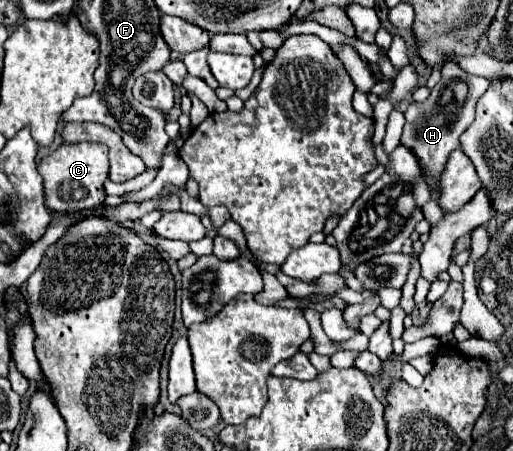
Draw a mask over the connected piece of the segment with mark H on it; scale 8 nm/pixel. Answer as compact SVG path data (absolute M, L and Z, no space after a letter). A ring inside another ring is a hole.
M447 61L445 67L441 69L441 83L437 83L437 87L431 89L431 95L425 103L411 103L405 111L405 127L403 127L403 137L401 143L405 143L407 147L413 147L413 151L417 151L417 157L425 163L425 167L429 167L429 179L433 179L433 187L435 187L435 195L433 199L439 197L439 173L443 171L443 165L449 157L449 153L453 149L459 147L459 137L461 133L473 123L475 119L475 105L479 101L479 97L489 89L489 81L485 77L477 77L471 75L467 71L463 71L457 63ZM451 81L465 81L469 91L465 99L455 99L455 93L451 91Z

